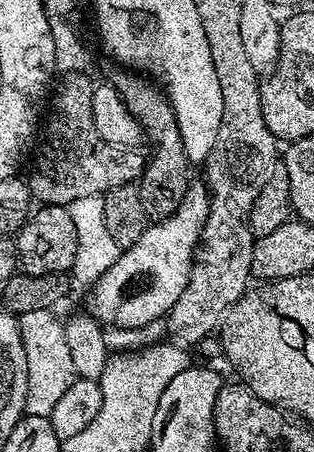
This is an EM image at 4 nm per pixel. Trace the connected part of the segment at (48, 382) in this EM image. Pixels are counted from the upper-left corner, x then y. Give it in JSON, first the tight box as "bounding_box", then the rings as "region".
{"bounding_box":[18,308,78,417],"region":[[[48,308],[27,311],[18,316],[20,331],[26,334],[26,402],[24,411],[29,416],[51,417],[54,405],[62,399],[62,394],[78,378],[74,361],[70,359],[70,349],[64,333],[65,321],[55,316],[56,312]]]}

